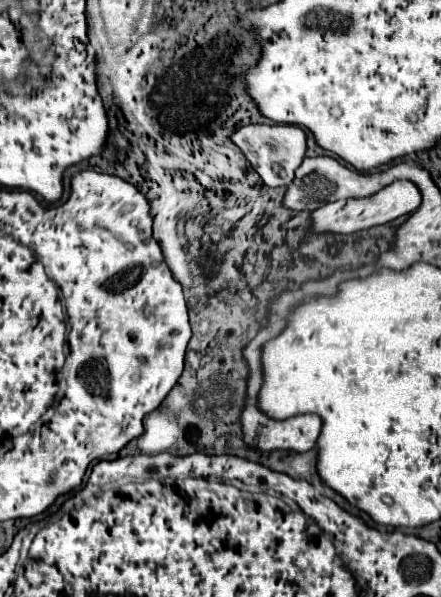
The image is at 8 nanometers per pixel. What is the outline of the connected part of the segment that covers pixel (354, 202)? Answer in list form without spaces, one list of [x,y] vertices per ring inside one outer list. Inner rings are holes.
[[[394,181],[388,187],[384,187],[382,191],[378,191],[376,195],[364,197],[364,199],[342,199],[342,201],[334,201],[334,203],[326,203],[326,205],[318,207],[312,213],[310,231],[316,235],[322,235],[322,233],[340,233],[340,235],[358,233],[362,229],[370,229],[374,225],[384,225],[388,221],[394,221],[396,217],[412,213],[420,205],[420,199],[422,199],[420,191],[418,191],[418,187],[414,187],[414,183]]]

